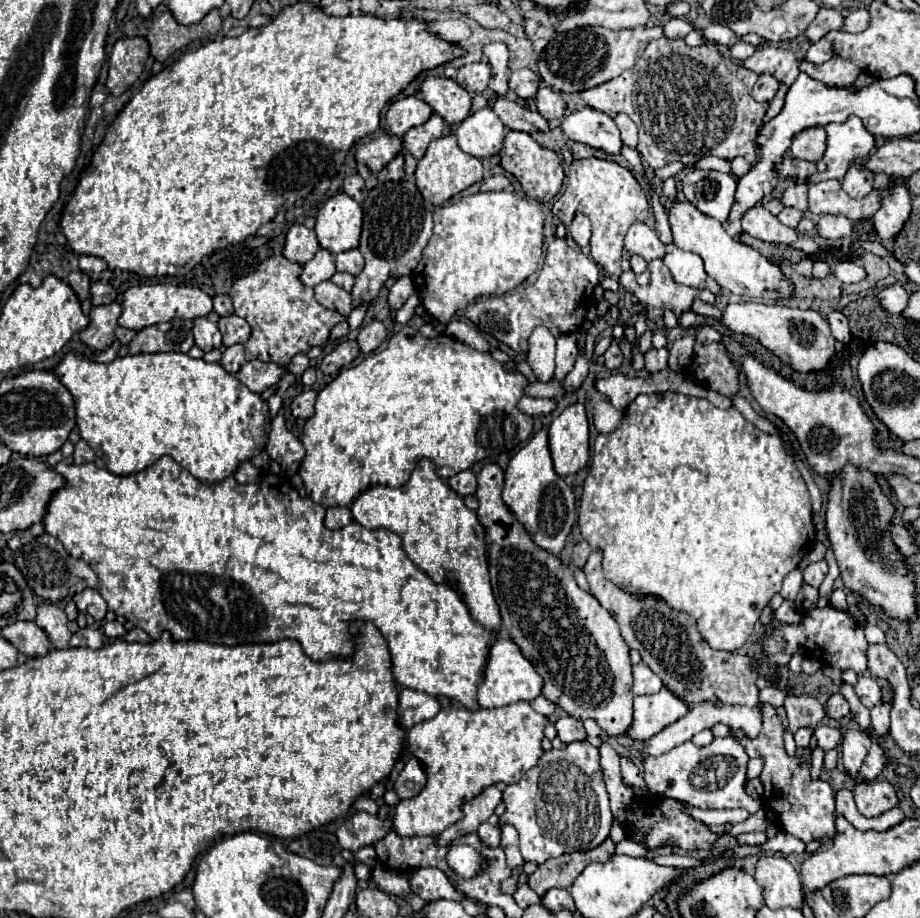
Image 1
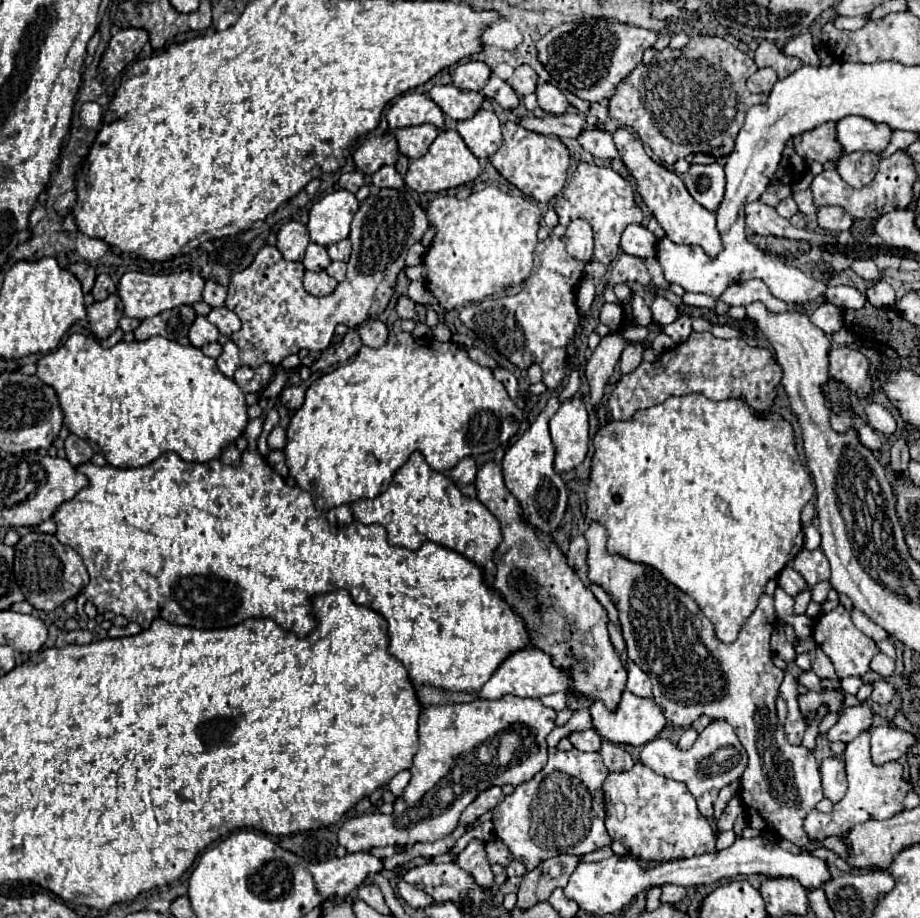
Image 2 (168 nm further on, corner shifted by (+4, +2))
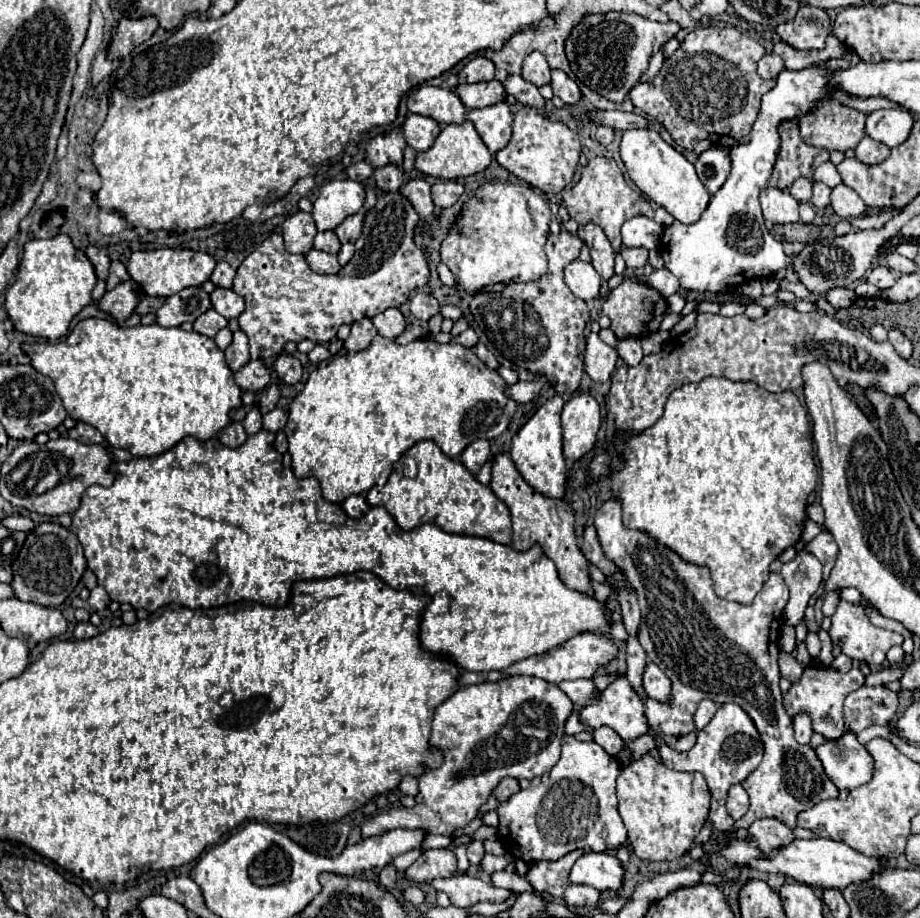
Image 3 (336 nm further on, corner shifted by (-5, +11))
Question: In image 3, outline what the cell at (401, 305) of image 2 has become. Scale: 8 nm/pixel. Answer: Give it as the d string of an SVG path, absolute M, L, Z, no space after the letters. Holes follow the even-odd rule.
M418 292L412 300L410 300L410 312L414 318L418 320L430 320L432 316L440 314L440 304L436 302L436 298L432 294L426 292Z

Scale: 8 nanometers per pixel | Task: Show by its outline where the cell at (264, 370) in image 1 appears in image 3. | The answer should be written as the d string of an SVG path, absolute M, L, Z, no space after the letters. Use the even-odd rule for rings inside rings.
M250 360L242 370L238 370L234 374L234 380L242 392L246 392L246 390L260 392L268 386L270 374L272 374L272 370L262 360Z

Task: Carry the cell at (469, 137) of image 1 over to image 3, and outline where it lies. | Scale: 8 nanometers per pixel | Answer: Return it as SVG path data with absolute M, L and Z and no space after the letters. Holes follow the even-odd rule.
M506 102L486 106L486 108L478 108L478 110L470 110L468 120L472 120L480 138L484 140L484 144L488 146L488 150L492 154L502 150L510 142L512 112L510 112Z

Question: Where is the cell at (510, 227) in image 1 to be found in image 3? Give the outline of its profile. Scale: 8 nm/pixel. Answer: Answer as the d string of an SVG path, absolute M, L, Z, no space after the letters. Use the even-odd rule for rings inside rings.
M490 182L476 190L476 194L462 206L460 216L450 228L448 236L442 242L442 262L458 276L460 288L468 294L476 294L484 286L498 282L532 282L538 280L546 270L544 244L550 234L552 212L550 206L528 186L510 184L510 182Z

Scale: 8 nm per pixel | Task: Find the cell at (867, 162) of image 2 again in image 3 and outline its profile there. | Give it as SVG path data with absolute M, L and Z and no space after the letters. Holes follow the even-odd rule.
M864 136L856 146L856 158L864 160L864 164L880 164L888 156L890 156L890 148L886 144L872 140L870 136Z

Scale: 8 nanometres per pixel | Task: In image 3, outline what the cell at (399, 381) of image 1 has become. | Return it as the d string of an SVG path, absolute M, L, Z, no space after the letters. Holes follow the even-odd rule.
M376 336L376 338L372 340L372 344L370 344L368 350L360 350L360 352L354 352L354 354L336 356L336 358L330 360L324 368L320 366L320 368L316 368L314 372L310 372L308 380L304 382L302 392L292 400L290 410L288 410L288 422L286 422L286 428L284 428L284 432L286 432L286 436L288 436L288 452L290 452L290 456L292 456L292 472L294 472L296 478L314 476L314 478L320 482L320 486L322 486L322 496L324 496L328 502L332 502L332 504L342 504L342 502L344 502L348 496L352 496L352 494L364 494L364 492L368 492L372 486L378 486L378 484L384 486L386 480L388 480L388 476L390 476L390 472L392 472L392 464L394 464L412 444L416 444L416 442L420 442L420 440L434 440L434 442L442 448L442 452L444 452L446 456L456 458L456 456L460 456L460 452L462 452L472 440L478 440L478 438L492 440L492 438L500 436L500 434L508 428L508 424L510 424L510 420L512 420L512 416L514 416L514 412L516 412L516 406L518 406L512 398L508 398L508 396L504 394L506 386L508 386L508 384L496 374L496 370L488 368L488 366L486 366L484 362L480 362L468 348L464 348L464 346L460 346L460 344L452 344L452 342L448 342L448 344L436 344L436 342L428 342L428 340L414 340L414 342L410 342L410 344L406 344L406 346L400 346L400 344L396 344L394 340Z

